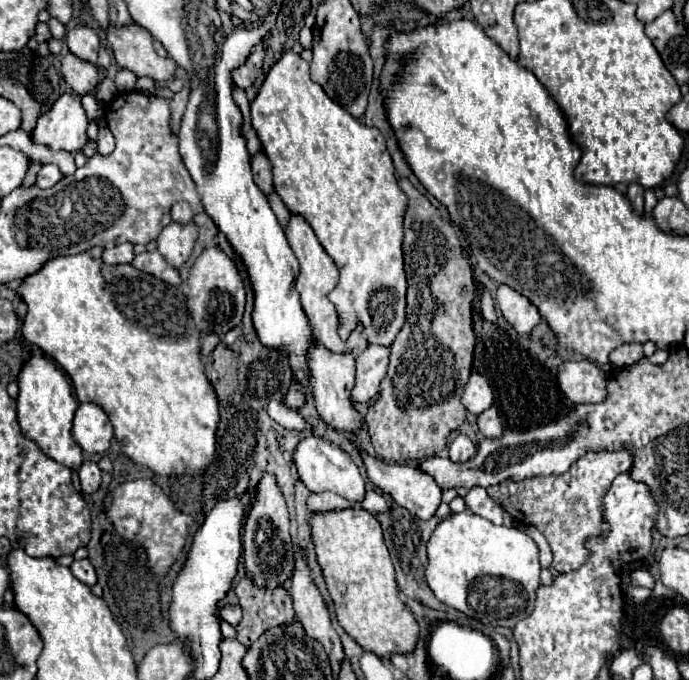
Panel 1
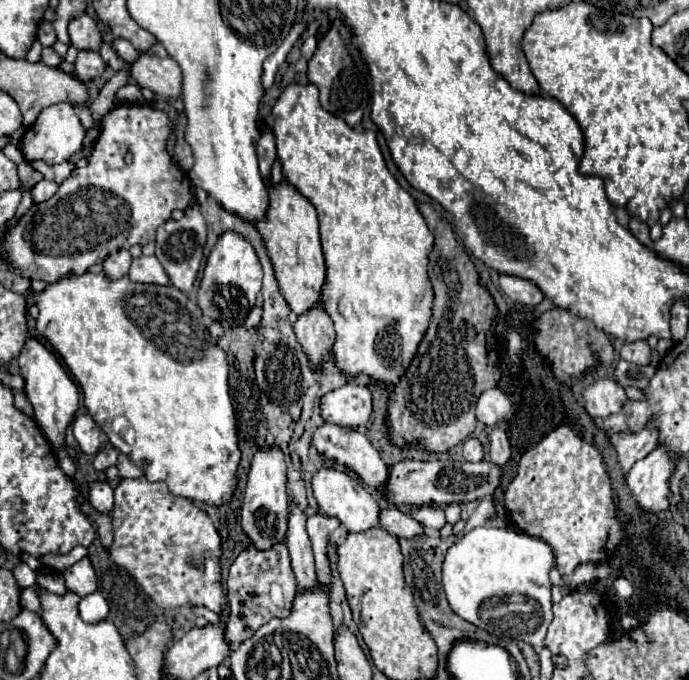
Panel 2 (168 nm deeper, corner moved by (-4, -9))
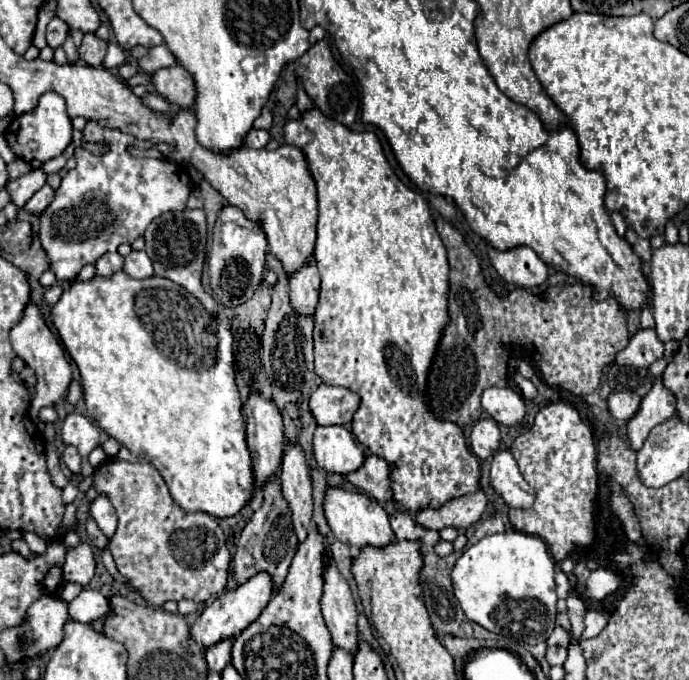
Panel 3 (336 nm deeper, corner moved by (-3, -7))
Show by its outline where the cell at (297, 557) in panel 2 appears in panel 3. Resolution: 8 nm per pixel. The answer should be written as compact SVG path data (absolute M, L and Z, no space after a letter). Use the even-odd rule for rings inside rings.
M288 445L282 459L280 485L282 495L292 511L294 533L298 537L298 543L302 543L308 535L308 527L312 521L312 481L300 445Z

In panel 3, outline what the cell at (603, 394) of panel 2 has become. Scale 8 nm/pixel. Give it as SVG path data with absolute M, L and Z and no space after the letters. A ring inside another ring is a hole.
M628 391L610 393L608 411L610 411L612 419L628 421L628 417L632 417L632 413L636 413L636 409L640 407L640 401L642 399L636 393L628 393Z

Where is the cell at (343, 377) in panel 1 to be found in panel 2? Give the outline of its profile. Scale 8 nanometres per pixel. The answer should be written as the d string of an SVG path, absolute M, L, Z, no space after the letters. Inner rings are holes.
M313 307L305 311L305 315L297 315L293 327L297 341L303 345L313 365L327 361L331 357L335 331L333 331L333 321L329 319L323 307Z

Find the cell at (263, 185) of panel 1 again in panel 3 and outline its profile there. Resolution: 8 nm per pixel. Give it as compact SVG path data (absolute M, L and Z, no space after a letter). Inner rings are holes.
M252 129L252 131L248 133L248 137L246 137L246 147L262 149L262 147L268 145L268 141L270 141L268 131L264 131L264 129Z

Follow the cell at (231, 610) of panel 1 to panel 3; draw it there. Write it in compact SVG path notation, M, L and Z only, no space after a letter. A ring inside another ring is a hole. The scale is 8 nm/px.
M118 457L106 459L94 473L94 487L98 493L108 495L112 501L118 527L110 539L110 551L114 555L118 573L124 575L140 593L140 597L156 607L162 607L166 601L192 599L196 603L208 601L212 595L222 595L228 571L230 571L230 553L226 549L226 537L214 517L206 513L188 513L184 511L170 495L160 473L148 463L128 463Z

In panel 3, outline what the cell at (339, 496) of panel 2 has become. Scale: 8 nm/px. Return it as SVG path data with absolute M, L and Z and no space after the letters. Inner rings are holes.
M328 487L324 495L324 513L334 535L348 545L386 545L392 541L392 527L388 521L388 513L362 491L346 491L342 487Z

